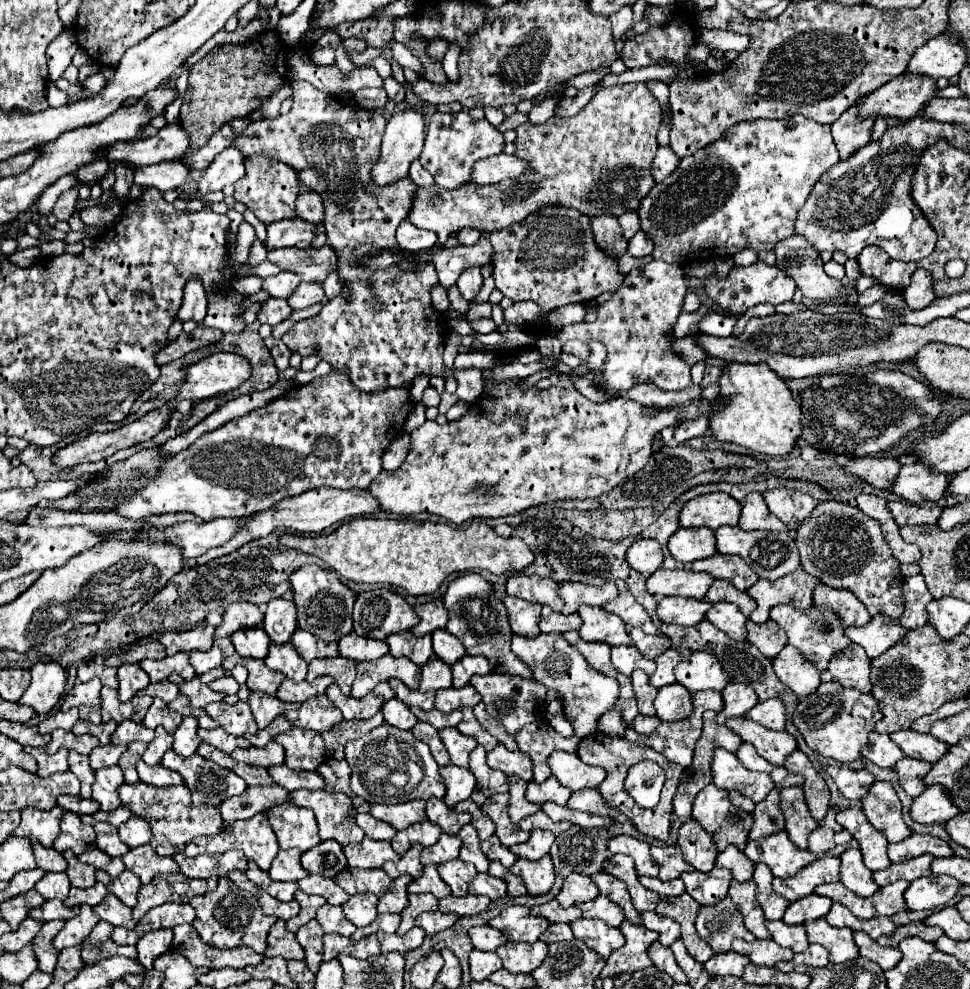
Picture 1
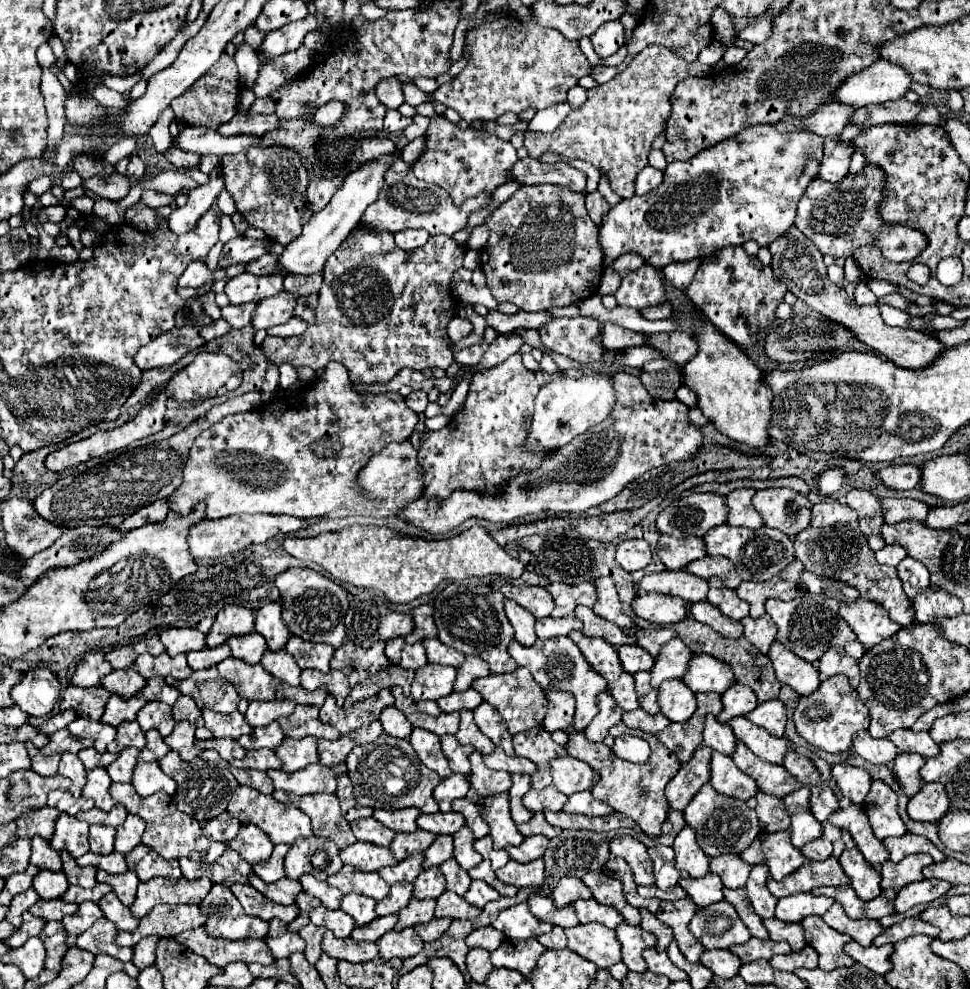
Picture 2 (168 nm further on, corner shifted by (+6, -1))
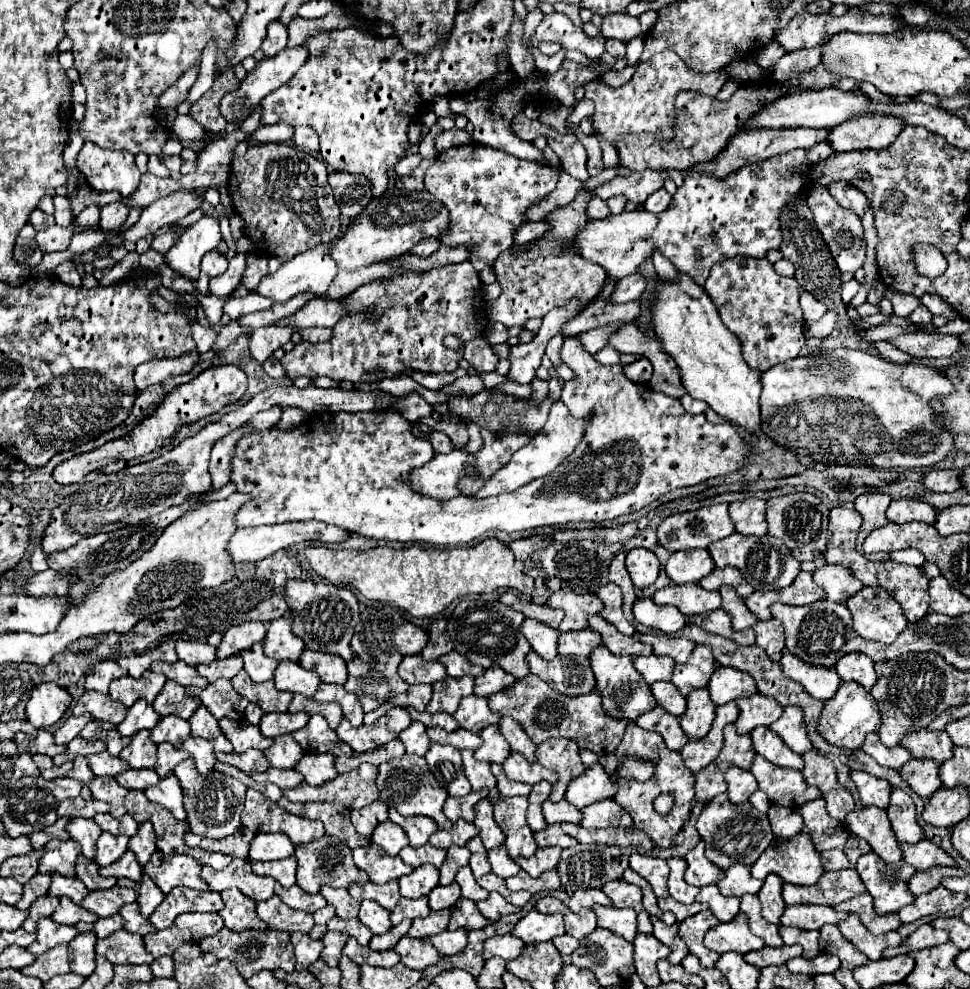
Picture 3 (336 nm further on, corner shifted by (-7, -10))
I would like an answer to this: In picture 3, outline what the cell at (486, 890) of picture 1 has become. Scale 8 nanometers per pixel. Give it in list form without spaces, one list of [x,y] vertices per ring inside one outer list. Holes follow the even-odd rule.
[[[490,892],[490,896],[488,896],[486,900],[482,900],[482,902],[478,904],[478,908],[480,908],[480,912],[482,912],[488,920],[492,920],[492,922],[500,920],[500,918],[506,916],[506,914],[518,912],[516,906],[508,904],[508,902],[506,902],[500,894],[496,894],[496,892]]]

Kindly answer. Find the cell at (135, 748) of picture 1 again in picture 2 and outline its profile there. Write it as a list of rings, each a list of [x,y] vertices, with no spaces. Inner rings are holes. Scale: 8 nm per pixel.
[[[127,747],[119,753],[119,757],[107,767],[107,773],[109,777],[115,781],[115,783],[131,783],[131,775],[133,775],[133,769],[137,765],[137,755],[139,751],[135,747]]]

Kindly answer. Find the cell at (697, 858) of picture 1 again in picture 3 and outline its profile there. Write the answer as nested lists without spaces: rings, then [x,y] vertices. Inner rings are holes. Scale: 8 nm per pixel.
[[[698,842],[688,854],[686,854],[688,870],[686,870],[686,882],[692,886],[710,886],[716,884],[722,876],[724,870],[716,868],[706,856],[704,856],[704,842]]]

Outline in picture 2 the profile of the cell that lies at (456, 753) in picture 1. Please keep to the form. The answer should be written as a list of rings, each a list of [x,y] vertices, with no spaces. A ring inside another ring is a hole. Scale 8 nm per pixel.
[[[443,735],[443,737],[441,737],[441,745],[443,745],[443,753],[445,753],[447,759],[449,759],[449,765],[451,765],[453,773],[469,775],[469,771],[471,771],[469,755],[471,755],[475,749],[471,749],[471,745],[459,745],[453,735]]]

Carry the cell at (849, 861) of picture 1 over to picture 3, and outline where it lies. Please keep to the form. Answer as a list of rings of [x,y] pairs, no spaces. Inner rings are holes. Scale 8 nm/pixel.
[[[866,852],[858,858],[856,870],[874,898],[876,914],[898,912],[902,906],[912,904],[914,896],[906,886],[906,880],[916,872],[904,860],[896,864],[882,862],[874,852]]]

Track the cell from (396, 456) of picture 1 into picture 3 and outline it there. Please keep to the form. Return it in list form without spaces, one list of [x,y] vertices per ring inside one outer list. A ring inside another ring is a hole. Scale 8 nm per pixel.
[[[460,450],[450,454],[436,454],[432,462],[410,470],[410,486],[414,486],[414,490],[424,496],[446,496],[444,500],[450,500],[460,494],[456,484],[464,474],[464,464],[470,460],[472,456]]]

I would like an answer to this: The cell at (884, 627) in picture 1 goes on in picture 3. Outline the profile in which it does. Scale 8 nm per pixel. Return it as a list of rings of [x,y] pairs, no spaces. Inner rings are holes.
[[[862,588],[852,598],[848,598],[846,606],[852,612],[856,632],[862,638],[868,638],[868,640],[878,640],[882,644],[892,644],[904,632],[904,628],[908,626],[900,604],[894,602],[894,598],[886,590],[880,590],[880,588]]]

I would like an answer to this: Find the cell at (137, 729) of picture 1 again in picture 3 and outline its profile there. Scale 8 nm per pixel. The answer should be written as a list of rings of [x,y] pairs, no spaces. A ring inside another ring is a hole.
[[[148,730],[136,732],[128,748],[120,752],[120,758],[130,764],[130,768],[152,768],[156,762],[156,744],[150,740]]]

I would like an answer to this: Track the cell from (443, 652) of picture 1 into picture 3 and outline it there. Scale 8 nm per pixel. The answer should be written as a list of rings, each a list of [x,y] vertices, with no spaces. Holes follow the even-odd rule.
[[[452,650],[452,652],[448,652],[448,654],[444,654],[444,656],[440,656],[438,658],[444,666],[446,666],[446,670],[448,670],[448,676],[452,676],[452,678],[460,678],[460,676],[480,676],[482,672],[484,672],[484,668],[480,668],[480,666],[474,666],[472,662],[468,662],[464,656],[460,656],[456,650]]]

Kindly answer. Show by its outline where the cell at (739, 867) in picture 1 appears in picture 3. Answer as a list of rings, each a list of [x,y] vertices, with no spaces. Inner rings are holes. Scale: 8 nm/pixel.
[[[736,864],[728,870],[724,870],[724,878],[718,882],[718,888],[726,896],[744,896],[744,894],[756,894],[762,888],[762,882],[752,878],[750,866]]]

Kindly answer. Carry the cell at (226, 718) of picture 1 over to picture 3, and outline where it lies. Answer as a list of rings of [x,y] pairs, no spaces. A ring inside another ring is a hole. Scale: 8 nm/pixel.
[[[220,720],[220,728],[224,732],[224,736],[232,742],[234,752],[244,752],[248,748],[256,748],[256,750],[264,750],[272,744],[272,738],[262,736],[262,732],[258,730],[258,726],[252,726],[244,720]]]

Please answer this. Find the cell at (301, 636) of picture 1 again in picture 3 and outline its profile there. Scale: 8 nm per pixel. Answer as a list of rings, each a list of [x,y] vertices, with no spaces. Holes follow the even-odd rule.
[[[304,650],[300,656],[300,664],[308,670],[318,672],[322,682],[328,682],[328,684],[344,684],[346,682],[346,662],[336,654]]]

